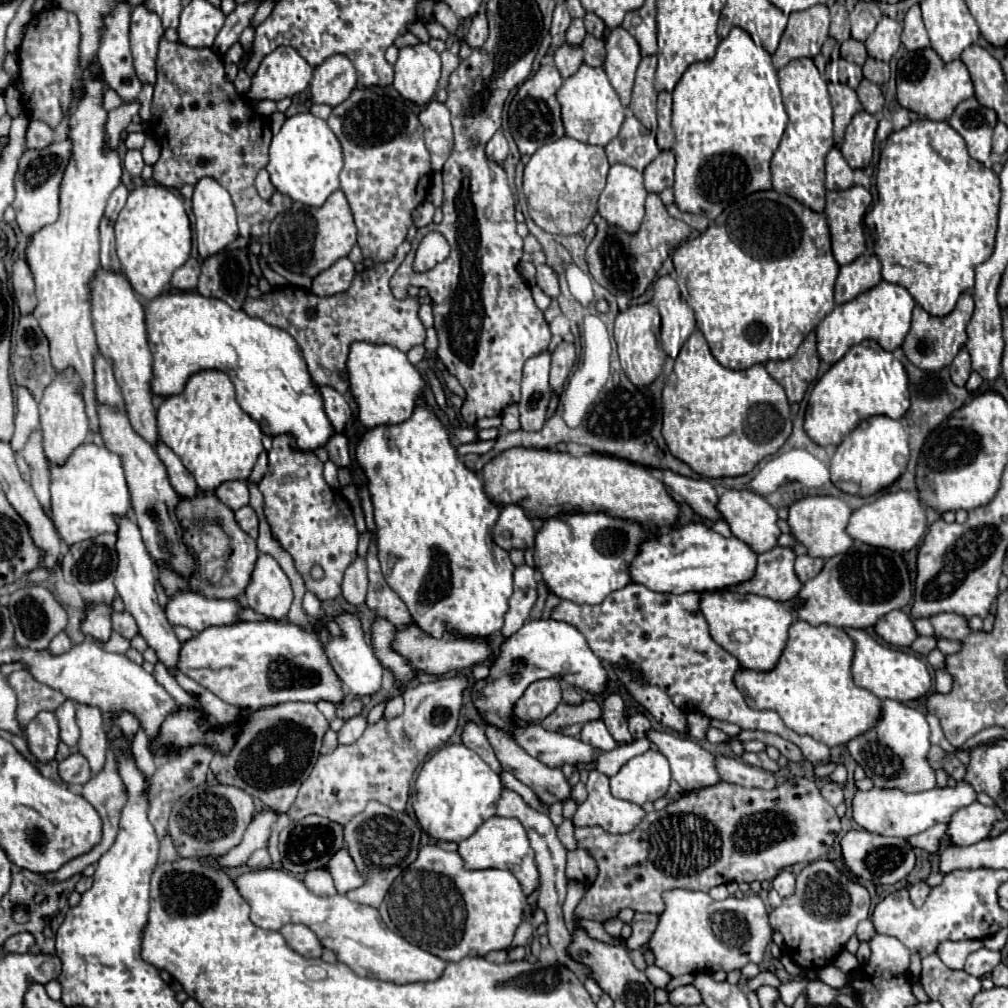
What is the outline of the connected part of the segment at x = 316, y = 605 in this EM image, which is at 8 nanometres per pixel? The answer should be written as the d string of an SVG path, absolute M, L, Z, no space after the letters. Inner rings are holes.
M307 591L303 597L303 609L305 609L309 619L317 619L321 615L321 601L313 593Z

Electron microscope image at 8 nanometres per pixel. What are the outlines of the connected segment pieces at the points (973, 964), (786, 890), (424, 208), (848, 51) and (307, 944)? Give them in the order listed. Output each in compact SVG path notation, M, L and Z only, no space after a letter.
M979 949L967 957L965 971L973 977L983 977L985 973L991 973L1001 963L1001 951L991 949Z
M783 869L773 881L771 881L773 889L781 895L781 897L787 897L791 895L791 891L795 889L795 875L789 871L789 869Z
M423 201L423 203L413 211L413 225L415 225L417 229L429 225L431 219L433 219L433 213L435 213L435 207L433 207L429 201Z
M847 39L841 43L841 51L839 52L839 58L847 59L847 61L853 61L862 68L865 59L867 59L867 49L861 41L857 39Z
M301 923L285 925L281 929L281 935L289 943L289 947L293 951L297 951L299 955L303 955L303 957L321 957L323 945L307 925L301 925Z

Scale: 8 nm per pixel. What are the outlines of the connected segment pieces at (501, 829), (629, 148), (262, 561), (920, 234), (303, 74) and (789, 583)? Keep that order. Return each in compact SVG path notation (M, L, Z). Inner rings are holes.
M505 817L487 819L469 839L459 843L457 851L465 861L465 869L469 869L469 871L479 871L479 869L507 869L507 871L511 871L517 877L517 881L521 883L525 895L535 891L535 887L539 885L535 855L531 851L527 833L517 819L505 819Z
M629 111L627 119L619 131L619 137L613 139L607 147L609 163L623 163L637 171L643 171L657 155L659 147L655 145L655 137L649 129L645 129Z
M259 555L245 589L247 605L271 619L285 619L293 603L293 589L271 555Z
M919 119L887 137L875 186L879 201L869 209L864 222L873 233L873 249L881 261L883 279L905 287L927 313L937 317L949 315L959 295L973 287L975 267L993 253L1001 199L999 177L983 163L979 167L979 161L969 157L963 137L948 121Z
M277 47L261 61L253 75L249 99L257 103L263 99L281 101L293 97L309 87L311 75L313 67L293 47Z
M773 547L767 553L759 555L759 565L755 579L733 587L731 591L739 593L755 593L769 597L773 601L787 601L797 597L803 583L795 573L795 551L793 547Z

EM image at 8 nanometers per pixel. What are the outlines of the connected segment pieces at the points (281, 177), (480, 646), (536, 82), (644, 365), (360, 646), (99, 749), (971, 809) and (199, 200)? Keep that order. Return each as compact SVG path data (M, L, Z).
M297 113L289 117L269 145L267 173L273 187L297 203L321 207L327 197L339 189L339 173L343 169L341 145L327 123L311 113Z
M417 625L407 627L407 631L399 631L399 639L395 639L395 649L401 655L407 655L407 659L411 659L411 663L415 663L419 671L429 675L443 675L453 669L473 667L475 663L481 663L491 655L487 639L459 639L453 635L443 635L443 639L433 639L429 633L425 633Z
M541 65L535 75L531 75L515 93L509 105L509 131L521 155L531 157L539 147L553 143L565 135L561 123L561 107L555 99L557 89L561 87L563 79L555 65Z
M651 303L629 307L627 311L619 313L615 319L615 341L617 341L619 359L621 359L621 369L625 371L629 381L637 387L645 387L645 385L653 383L657 379L657 375L661 373L663 363L667 359L663 349L657 345L653 321L657 321L657 307Z
M339 615L339 617L329 617L329 619L335 619L343 629L341 637L329 637L327 633L321 635L321 641L325 643L325 651L327 651L327 657L331 659L333 669L337 671L337 675L343 679L343 683L347 685L347 689L353 695L357 695L357 697L375 695L381 689L383 667L379 665L379 661L375 659L371 647L367 645L367 641L363 637L359 617L357 615Z
M79 705L77 707L77 725L81 729L77 749L89 761L91 773L97 775L105 767L105 757L107 757L107 735L101 723L101 711L97 707Z
M971 803L967 807L959 807L947 825L947 837L953 845L965 847L973 845L989 833L995 819L1001 819L1003 813L997 807L985 807L981 803Z
M203 177L195 185L193 193L193 215L195 215L195 233L197 233L197 249L199 255L205 259L207 255L213 255L221 249L225 249L237 235L237 215L231 201L231 195L223 185L219 185L211 177Z

